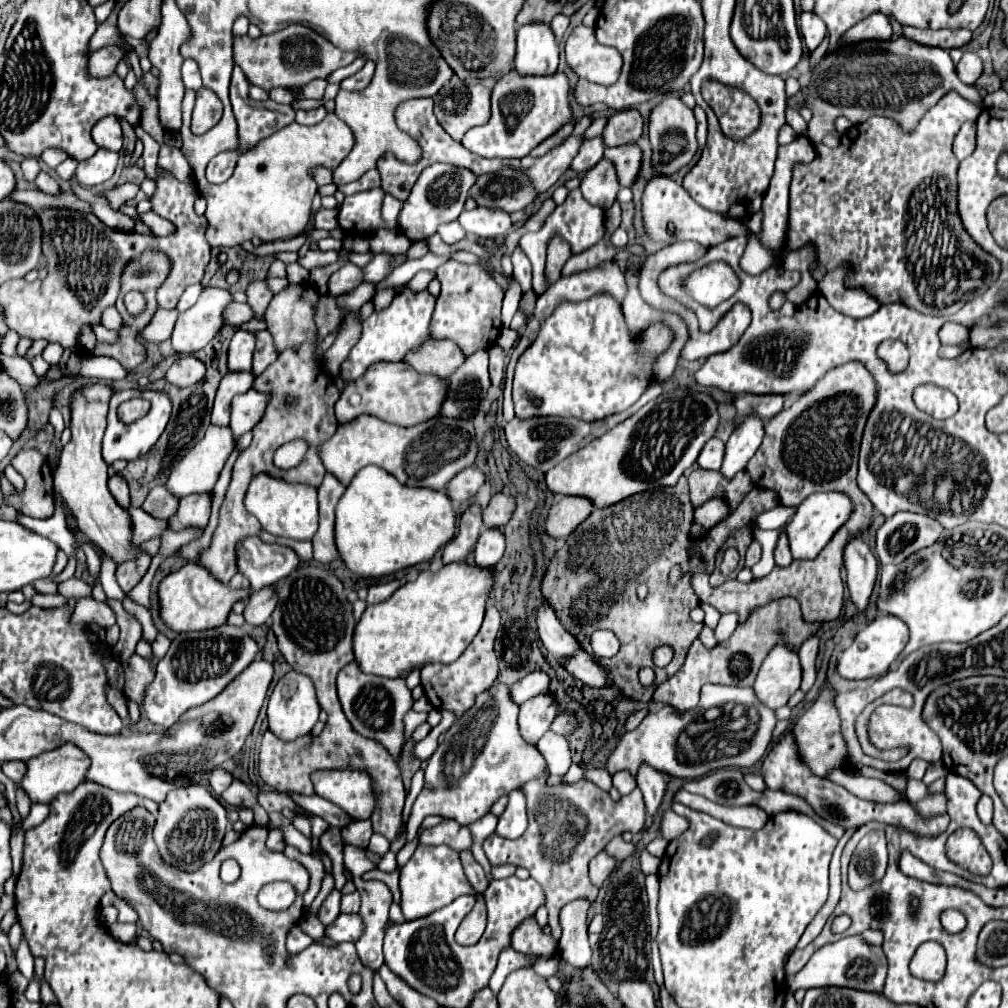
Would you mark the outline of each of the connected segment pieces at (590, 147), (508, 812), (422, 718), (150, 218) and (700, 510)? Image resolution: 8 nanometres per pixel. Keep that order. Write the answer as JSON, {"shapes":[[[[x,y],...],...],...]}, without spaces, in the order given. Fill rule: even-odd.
{"shapes":[[[[596,136],[596,138],[590,138],[582,144],[578,156],[572,160],[570,168],[576,170],[576,172],[586,172],[590,170],[592,166],[596,166],[600,160],[602,160],[602,152],[604,152],[606,144],[602,140],[602,136]]],[[[512,790],[508,794],[508,806],[498,816],[496,834],[502,838],[518,838],[526,830],[526,796],[524,792]]],[[[410,710],[408,714],[406,714],[406,718],[404,718],[404,732],[406,732],[406,740],[410,738],[410,734],[420,726],[420,724],[424,724],[428,720],[428,714],[418,714],[418,712],[414,712],[414,710]]],[[[154,212],[138,214],[138,218],[140,218],[140,222],[144,222],[156,236],[166,236],[166,234],[170,234],[170,232],[174,230],[174,226],[172,226],[170,222],[166,222],[164,218],[160,218],[160,216],[154,214]]],[[[714,498],[708,500],[706,504],[700,504],[694,510],[694,518],[698,520],[698,524],[702,524],[702,528],[712,528],[716,526],[720,520],[724,520],[729,515],[729,507],[725,500],[721,498]]]]}

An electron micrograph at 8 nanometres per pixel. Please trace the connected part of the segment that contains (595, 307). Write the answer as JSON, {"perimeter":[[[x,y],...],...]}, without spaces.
{"perimeter":[[[602,294],[594,296],[586,302],[571,303],[563,300],[548,320],[542,322],[540,332],[532,346],[524,350],[516,364],[514,374],[514,406],[516,414],[520,418],[530,416],[572,416],[580,420],[600,420],[610,414],[622,412],[628,406],[632,406],[644,388],[650,382],[650,362],[662,354],[672,336],[670,330],[662,324],[650,326],[644,334],[640,334],[640,340],[636,340],[628,334],[628,328],[624,324],[622,308],[614,302],[614,298]]]}

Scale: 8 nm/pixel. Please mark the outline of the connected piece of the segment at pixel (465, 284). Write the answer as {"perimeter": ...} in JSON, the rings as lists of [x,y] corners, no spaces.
{"perimeter":[[[446,262],[436,270],[436,278],[442,284],[434,318],[432,318],[432,334],[434,338],[452,340],[456,342],[464,354],[472,354],[480,348],[494,346],[502,322],[500,322],[500,306],[504,292],[502,288],[490,278],[490,274],[474,264],[462,264],[462,262]]]}

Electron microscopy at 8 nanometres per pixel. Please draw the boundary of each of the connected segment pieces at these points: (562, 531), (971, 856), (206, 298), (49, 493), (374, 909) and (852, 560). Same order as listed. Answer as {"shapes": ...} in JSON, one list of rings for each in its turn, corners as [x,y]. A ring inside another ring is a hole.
{"shapes":[[[[558,496],[546,518],[546,532],[554,538],[566,538],[592,510],[594,504],[584,496]]],[[[970,828],[956,830],[946,842],[946,852],[952,862],[960,864],[962,868],[966,868],[970,872],[988,874],[992,868],[990,854],[982,846],[978,834]]],[[[206,286],[200,296],[200,304],[178,316],[172,332],[172,348],[178,354],[192,354],[204,348],[222,328],[222,310],[230,304],[228,290]],[[212,330],[212,332],[206,332]]],[[[36,448],[20,450],[12,458],[12,466],[22,474],[26,486],[24,490],[4,496],[4,502],[26,516],[50,518],[54,514],[54,486],[46,458]]],[[[354,878],[356,890],[360,894],[360,912],[364,932],[356,940],[356,950],[362,964],[378,970],[384,964],[384,926],[388,922],[388,908],[392,904],[392,894],[384,882]]],[[[854,538],[846,546],[846,572],[848,572],[848,590],[858,612],[864,612],[870,604],[874,592],[878,562],[872,556],[864,538]]]]}

